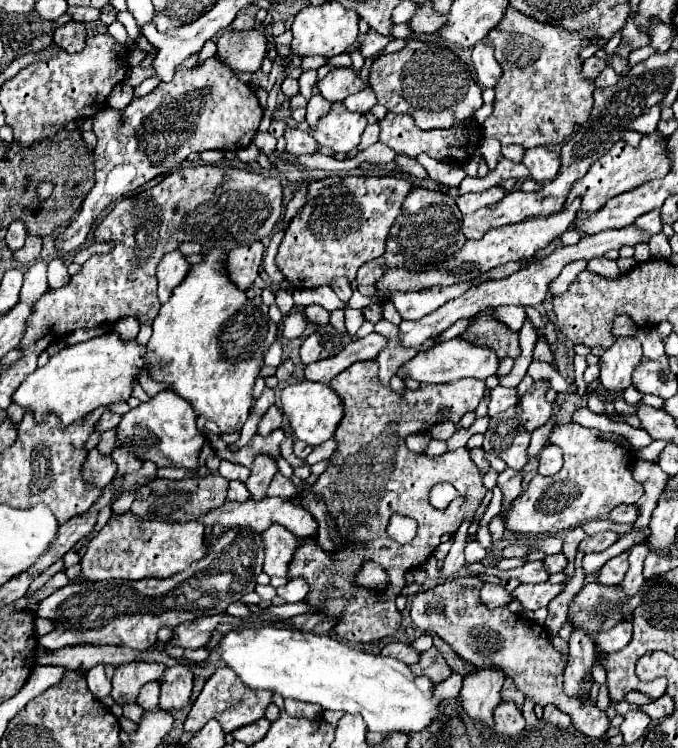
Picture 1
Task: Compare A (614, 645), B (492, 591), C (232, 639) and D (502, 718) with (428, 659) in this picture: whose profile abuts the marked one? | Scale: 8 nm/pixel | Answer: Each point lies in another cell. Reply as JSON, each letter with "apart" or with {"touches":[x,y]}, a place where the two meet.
{"A":"apart","B":"apart","C":{"touches":[421,676]},"D":"apart"}

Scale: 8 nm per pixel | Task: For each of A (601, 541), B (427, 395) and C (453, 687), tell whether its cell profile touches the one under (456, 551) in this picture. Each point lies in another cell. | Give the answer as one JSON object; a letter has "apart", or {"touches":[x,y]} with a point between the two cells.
{"A":"apart","B":{"touches":[460,525]},"C":"apart"}

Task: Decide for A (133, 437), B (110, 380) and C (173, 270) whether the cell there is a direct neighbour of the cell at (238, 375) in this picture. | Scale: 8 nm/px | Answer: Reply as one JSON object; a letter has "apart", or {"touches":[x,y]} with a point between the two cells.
{"A":{"touches":[185,401]},"B":{"touches":[143,358]},"C":{"touches":[177,285]}}

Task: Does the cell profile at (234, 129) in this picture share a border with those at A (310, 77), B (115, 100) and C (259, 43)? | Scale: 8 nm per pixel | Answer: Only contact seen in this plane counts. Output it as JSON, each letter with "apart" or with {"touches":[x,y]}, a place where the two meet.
{"A":"apart","B":{"touches":[119,109]},"C":{"touches":[223,64]}}

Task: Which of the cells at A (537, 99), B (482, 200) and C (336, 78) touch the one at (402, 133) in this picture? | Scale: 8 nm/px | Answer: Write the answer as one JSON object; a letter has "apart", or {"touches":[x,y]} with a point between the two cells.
{"A":{"touches":[480,132]},"B":"apart","C":"apart"}

